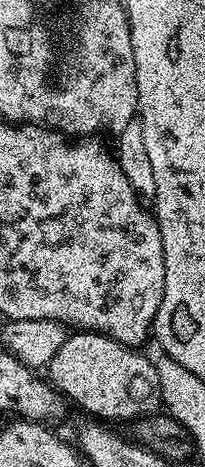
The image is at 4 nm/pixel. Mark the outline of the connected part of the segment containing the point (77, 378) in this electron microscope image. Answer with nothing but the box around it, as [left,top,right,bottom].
[46,330,162,423]

